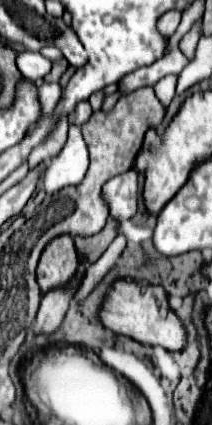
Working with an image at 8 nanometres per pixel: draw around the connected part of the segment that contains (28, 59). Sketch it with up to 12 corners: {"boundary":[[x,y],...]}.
{"boundary":[[39,52],[17,56],[21,74],[33,82],[51,72],[51,62]]}

